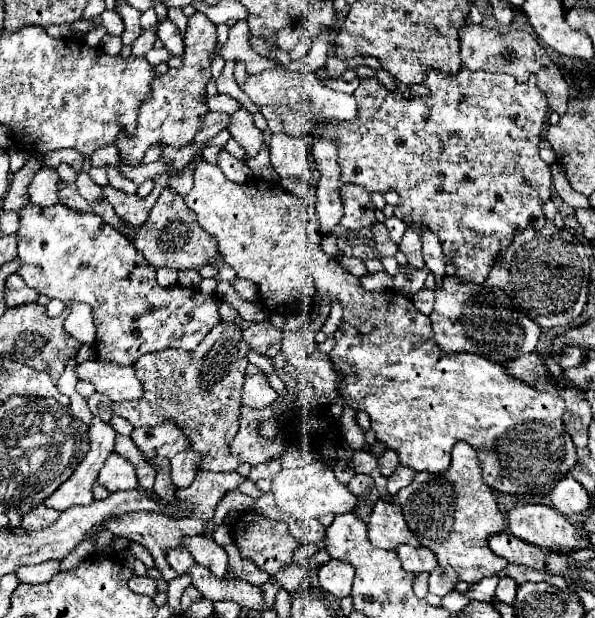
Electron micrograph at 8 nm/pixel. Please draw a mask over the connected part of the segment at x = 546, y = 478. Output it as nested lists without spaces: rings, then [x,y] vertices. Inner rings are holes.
[[[206,161],[198,163],[194,171],[194,187],[184,201],[196,213],[202,229],[214,235],[222,259],[236,271],[236,275],[258,285],[260,303],[266,311],[292,314],[292,311],[300,311],[301,303],[330,303],[334,297],[342,303],[344,317],[336,331],[336,345],[330,351],[334,369],[344,373],[340,393],[352,409],[370,415],[372,431],[378,441],[386,443],[388,449],[394,449],[402,465],[414,471],[442,473],[450,467],[450,451],[454,443],[462,439],[476,449],[484,481],[500,493],[514,495],[550,493],[552,487],[576,467],[576,445],[566,433],[562,421],[564,399],[548,391],[538,391],[526,381],[510,375],[504,365],[492,363],[480,355],[450,355],[440,351],[433,341],[430,317],[420,313],[412,299],[396,291],[364,291],[360,281],[348,269],[320,249],[314,205],[304,205],[302,197],[284,191],[278,183],[254,179],[252,185],[244,185],[228,181],[220,167]]]

